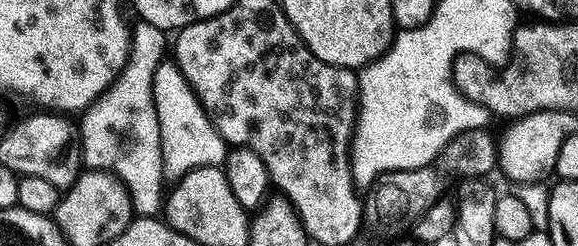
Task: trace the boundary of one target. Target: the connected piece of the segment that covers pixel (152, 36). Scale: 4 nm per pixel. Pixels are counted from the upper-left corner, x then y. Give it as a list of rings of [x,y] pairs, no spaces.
[[[144,22],[131,32],[131,47],[125,64],[105,93],[85,109],[79,120],[81,159],[90,169],[110,170],[129,190],[137,216],[156,217],[163,208],[163,169],[159,163],[157,111],[153,101],[153,75],[167,52],[166,33]]]

